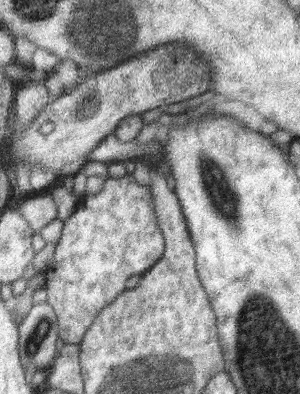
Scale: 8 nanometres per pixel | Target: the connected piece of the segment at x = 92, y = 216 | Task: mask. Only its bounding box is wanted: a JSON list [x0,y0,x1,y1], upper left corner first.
[46,174,169,345]

